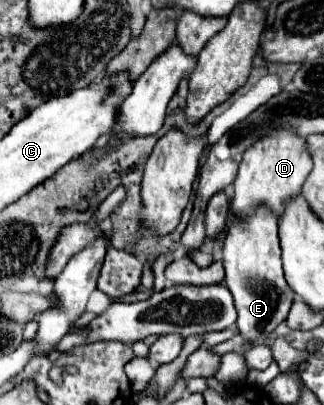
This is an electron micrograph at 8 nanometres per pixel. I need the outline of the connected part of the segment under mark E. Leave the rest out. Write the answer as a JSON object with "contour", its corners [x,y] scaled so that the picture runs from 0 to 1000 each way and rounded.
{"contour":[[[784,511],[759,531],[759,551],[710,551],[710,580],[685,610],[691,635],[691,704],[722,733],[735,768],[735,817],[772,847],[809,847],[883,788],[907,743],[907,719],[877,689],[864,605],[858,605],[858,536],[833,511]]]}

